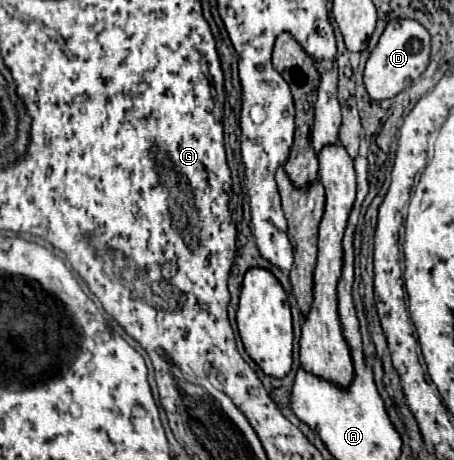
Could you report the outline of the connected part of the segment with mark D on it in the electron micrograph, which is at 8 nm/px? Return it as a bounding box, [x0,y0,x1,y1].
[364,18,430,100]

